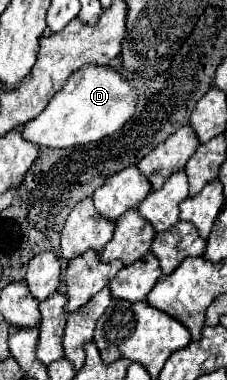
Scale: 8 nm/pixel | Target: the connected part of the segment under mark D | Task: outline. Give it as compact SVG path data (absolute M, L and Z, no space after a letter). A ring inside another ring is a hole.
M86 65L50 99L48 107L22 127L22 137L44 147L74 147L116 133L136 111L136 89L104 65Z

